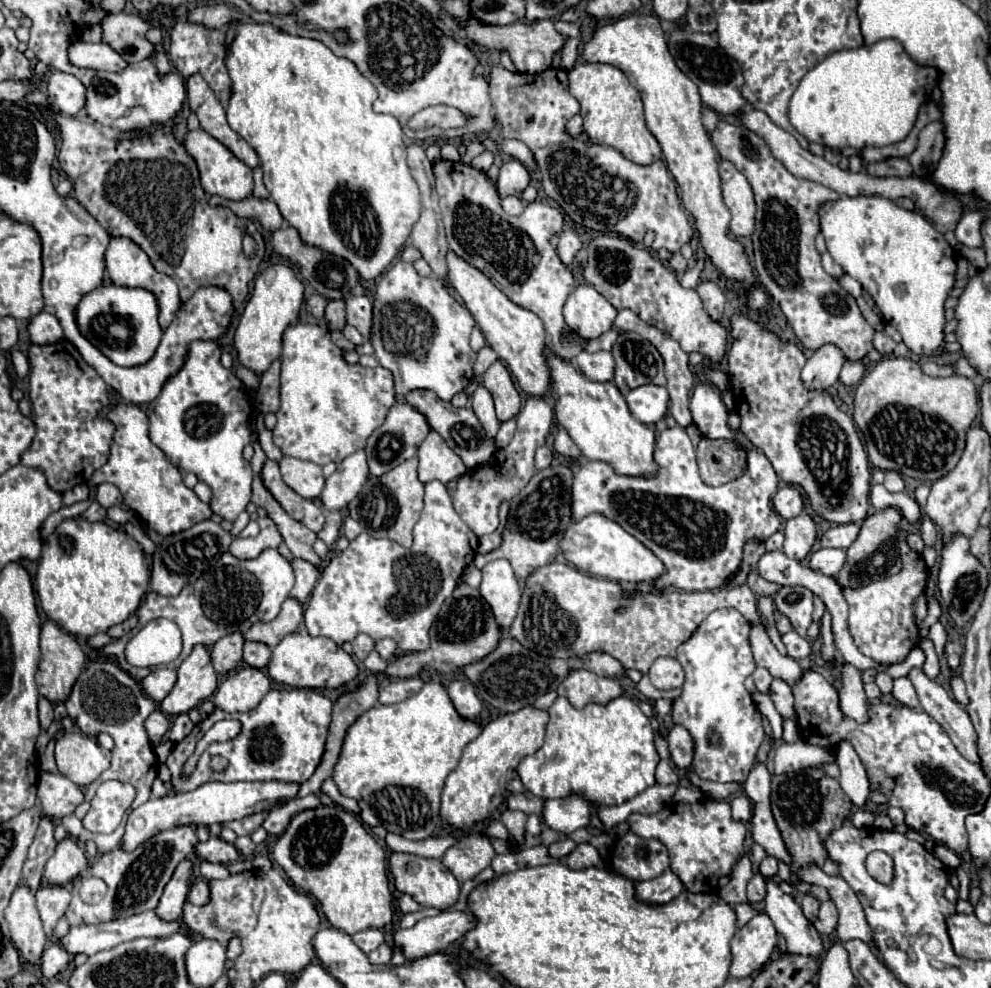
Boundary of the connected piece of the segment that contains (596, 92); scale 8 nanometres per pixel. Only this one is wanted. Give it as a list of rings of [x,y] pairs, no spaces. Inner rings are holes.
[[[582,63],[568,73],[568,87],[580,103],[584,131],[594,143],[614,147],[628,161],[638,165],[650,165],[662,159],[662,149],[644,121],[640,93],[630,85],[628,77],[620,69],[602,63]]]

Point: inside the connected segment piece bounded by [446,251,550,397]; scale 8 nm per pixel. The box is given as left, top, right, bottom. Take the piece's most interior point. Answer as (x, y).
(517, 335)

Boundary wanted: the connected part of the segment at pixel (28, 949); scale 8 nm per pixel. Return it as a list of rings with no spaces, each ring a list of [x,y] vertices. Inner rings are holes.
[[[26,885],[16,887],[4,911],[4,917],[10,925],[12,941],[20,951],[24,963],[38,965],[48,937],[42,929],[42,921],[34,903],[34,893]]]

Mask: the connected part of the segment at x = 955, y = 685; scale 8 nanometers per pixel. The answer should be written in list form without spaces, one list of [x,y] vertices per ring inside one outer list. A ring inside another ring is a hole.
[[[952,675],[952,691],[954,691],[954,697],[956,697],[958,703],[962,703],[962,705],[968,703],[966,687],[964,687],[964,683],[962,683],[962,679],[958,675]]]

